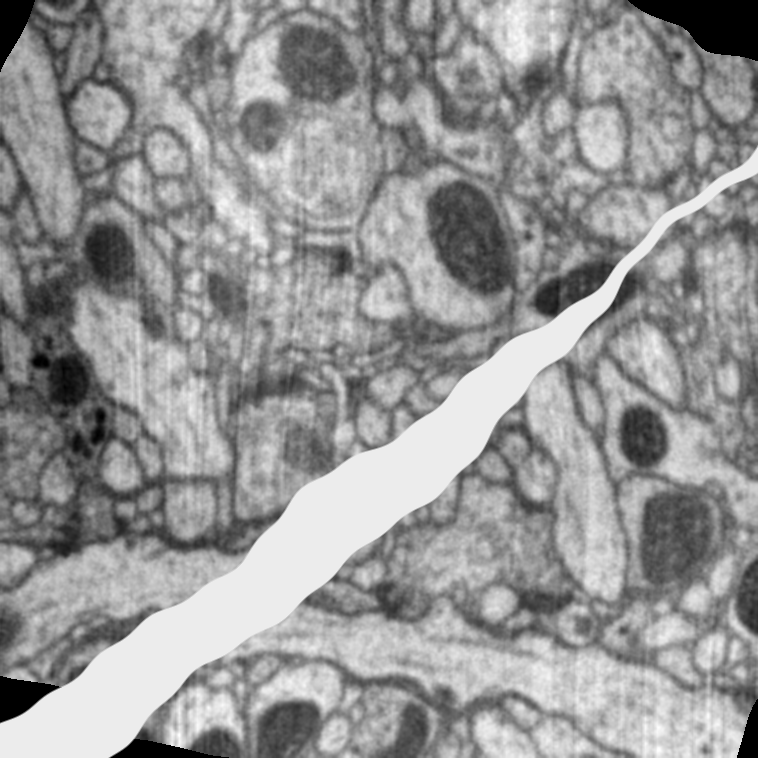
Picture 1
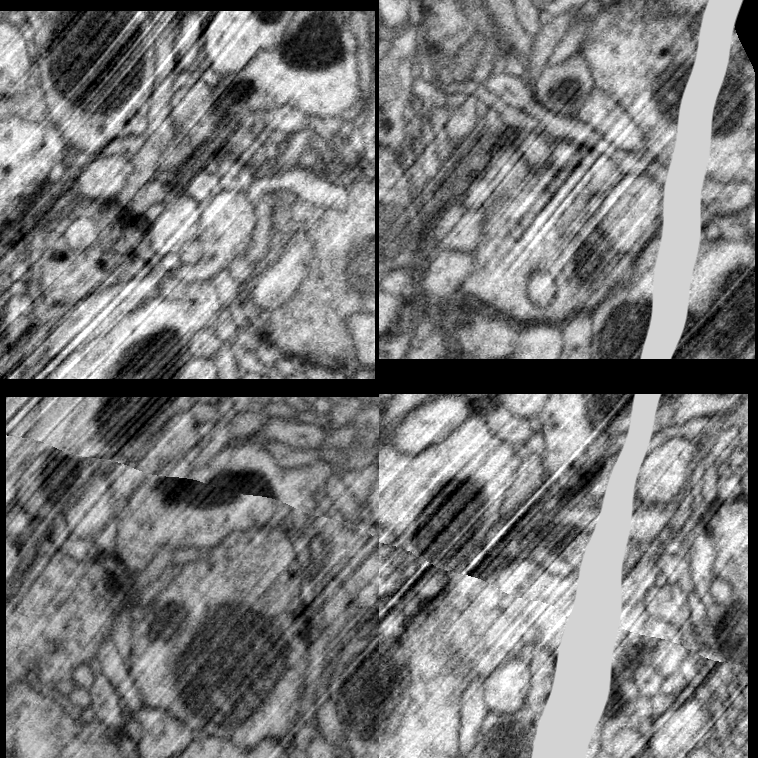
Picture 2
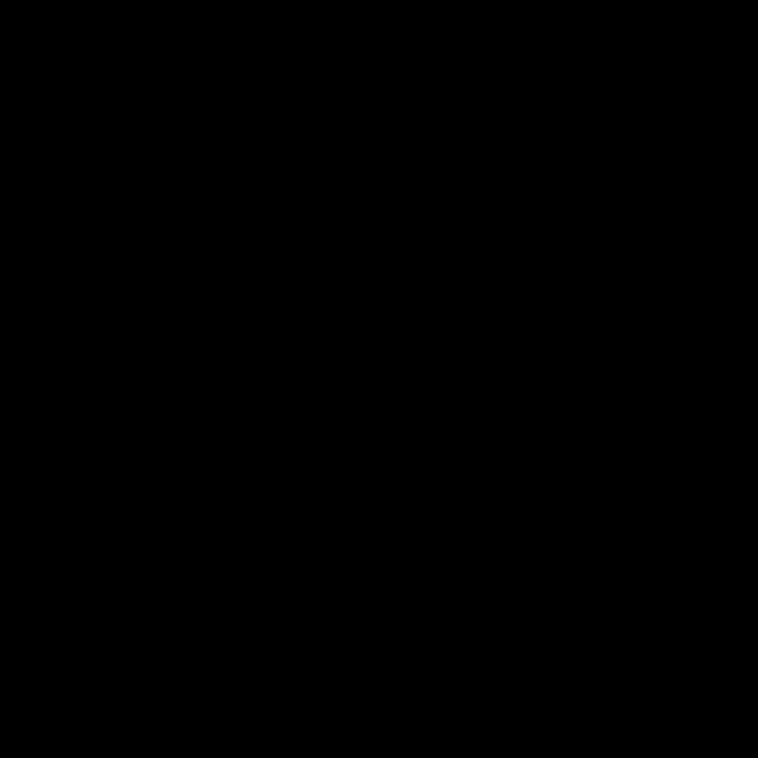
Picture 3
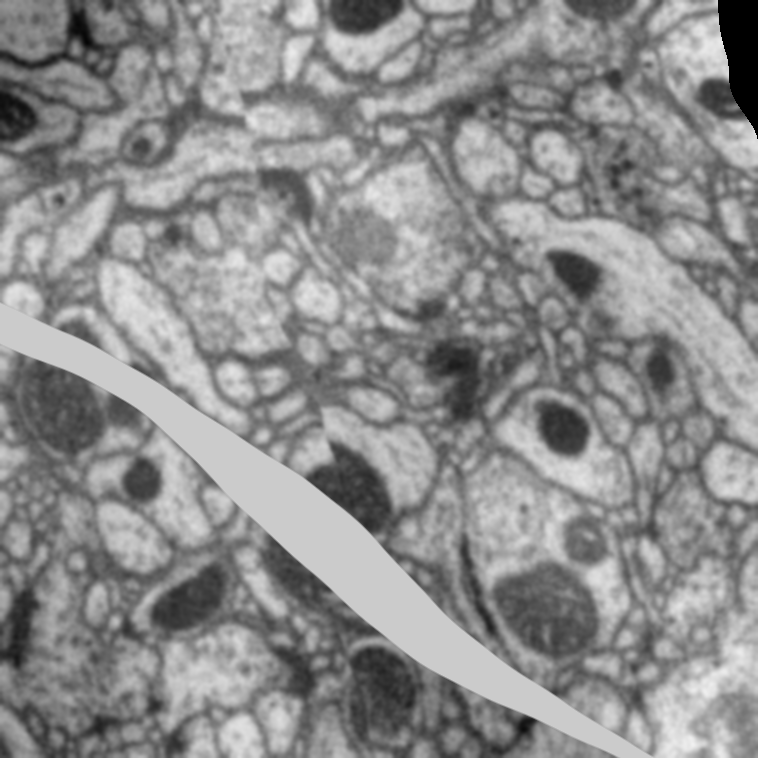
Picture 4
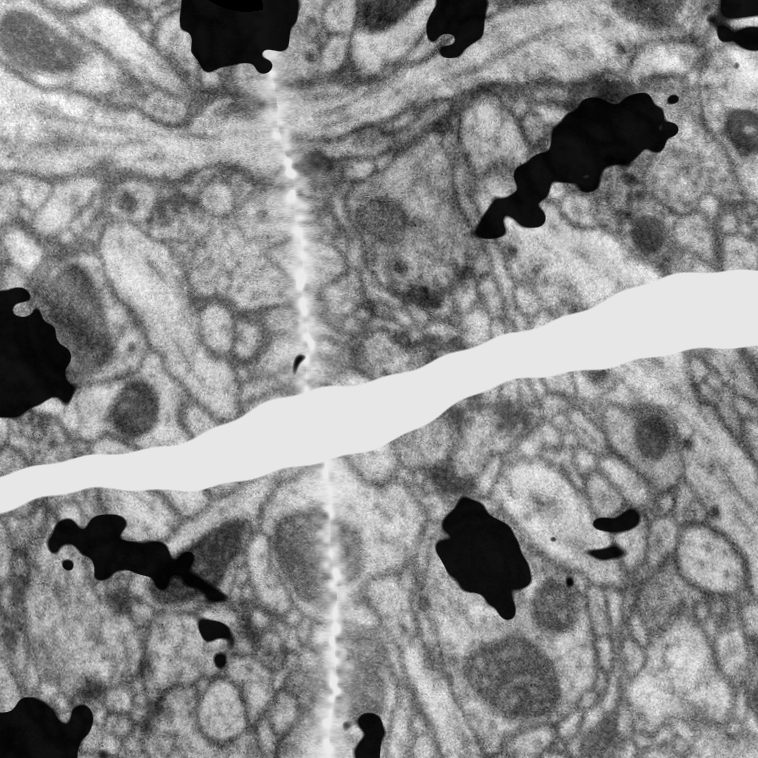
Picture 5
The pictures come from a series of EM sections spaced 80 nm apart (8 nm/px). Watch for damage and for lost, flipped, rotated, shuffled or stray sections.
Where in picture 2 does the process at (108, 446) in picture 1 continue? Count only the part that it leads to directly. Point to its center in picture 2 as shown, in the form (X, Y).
(179, 220)

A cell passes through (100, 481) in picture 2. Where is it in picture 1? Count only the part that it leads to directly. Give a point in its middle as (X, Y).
(166, 155)

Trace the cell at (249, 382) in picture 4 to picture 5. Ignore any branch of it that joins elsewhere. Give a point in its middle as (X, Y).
(217, 325)

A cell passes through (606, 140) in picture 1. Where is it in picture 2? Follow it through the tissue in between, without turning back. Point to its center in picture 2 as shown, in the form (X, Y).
(505, 688)

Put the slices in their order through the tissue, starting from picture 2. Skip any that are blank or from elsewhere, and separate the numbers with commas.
2, 4, 5, 1

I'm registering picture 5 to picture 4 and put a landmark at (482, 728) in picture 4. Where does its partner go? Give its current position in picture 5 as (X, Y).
(451, 757)

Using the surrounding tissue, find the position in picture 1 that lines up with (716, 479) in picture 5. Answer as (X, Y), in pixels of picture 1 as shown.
(59, 178)

